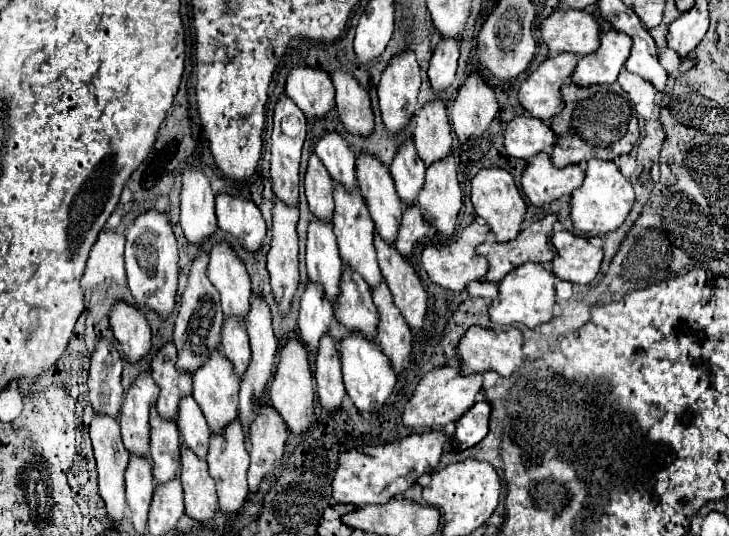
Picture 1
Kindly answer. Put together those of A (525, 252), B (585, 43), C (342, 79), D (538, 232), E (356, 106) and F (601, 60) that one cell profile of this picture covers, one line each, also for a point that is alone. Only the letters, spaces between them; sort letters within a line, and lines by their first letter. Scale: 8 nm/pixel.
A D
B
C E
F

